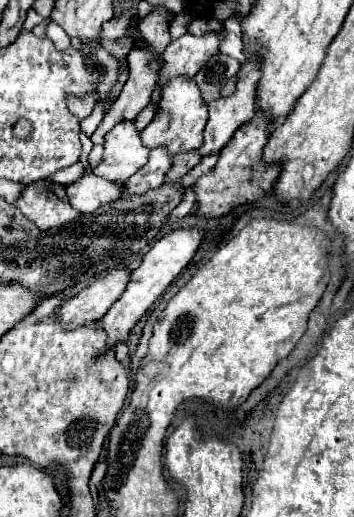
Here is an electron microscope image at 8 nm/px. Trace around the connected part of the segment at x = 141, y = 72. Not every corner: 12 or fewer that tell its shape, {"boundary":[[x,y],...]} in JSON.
{"boundary":[[132,49],[130,75],[90,137],[102,137],[120,121],[134,119],[154,93],[162,55]]}

